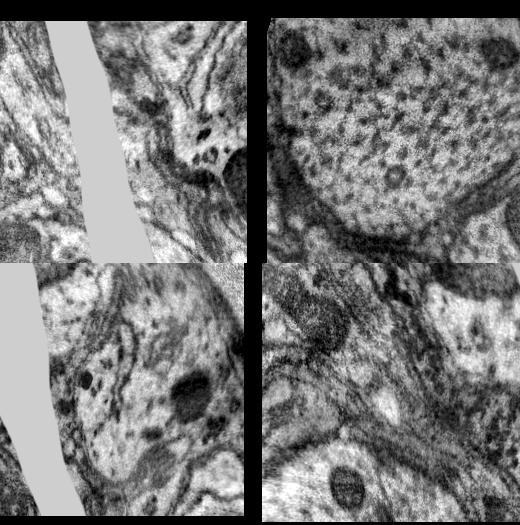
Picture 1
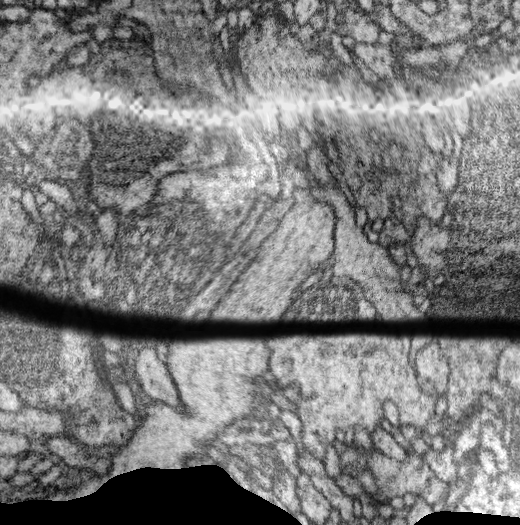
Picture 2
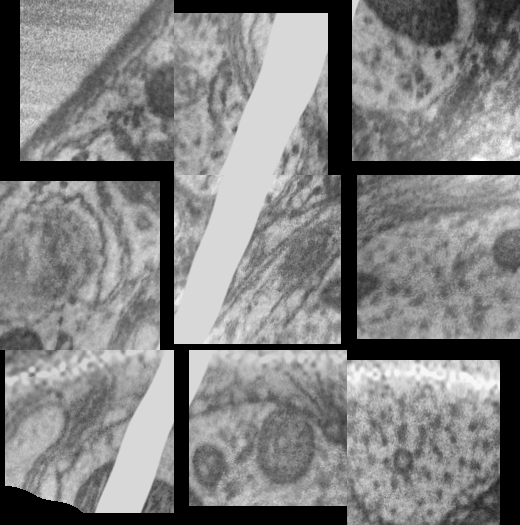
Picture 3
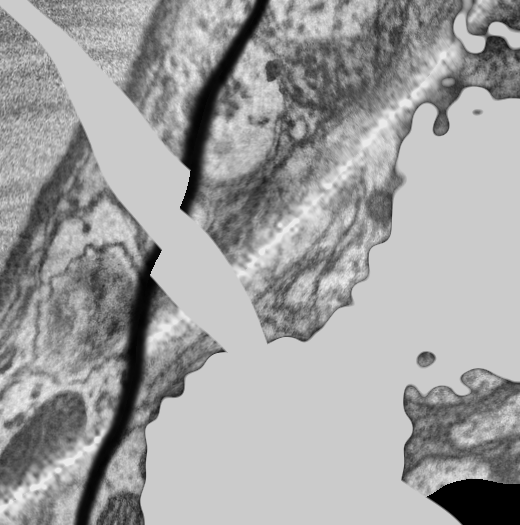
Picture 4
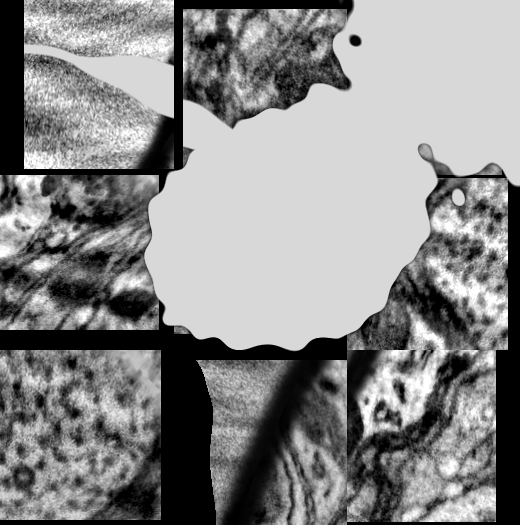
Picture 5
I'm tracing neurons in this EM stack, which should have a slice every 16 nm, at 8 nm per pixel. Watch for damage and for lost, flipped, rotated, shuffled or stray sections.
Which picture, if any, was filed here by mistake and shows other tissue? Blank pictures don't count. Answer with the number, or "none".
2

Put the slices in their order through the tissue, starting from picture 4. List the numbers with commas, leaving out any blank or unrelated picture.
4, 5, 1, 3

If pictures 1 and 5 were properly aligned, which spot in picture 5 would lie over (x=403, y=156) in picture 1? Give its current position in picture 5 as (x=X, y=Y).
(x=21, y=452)

